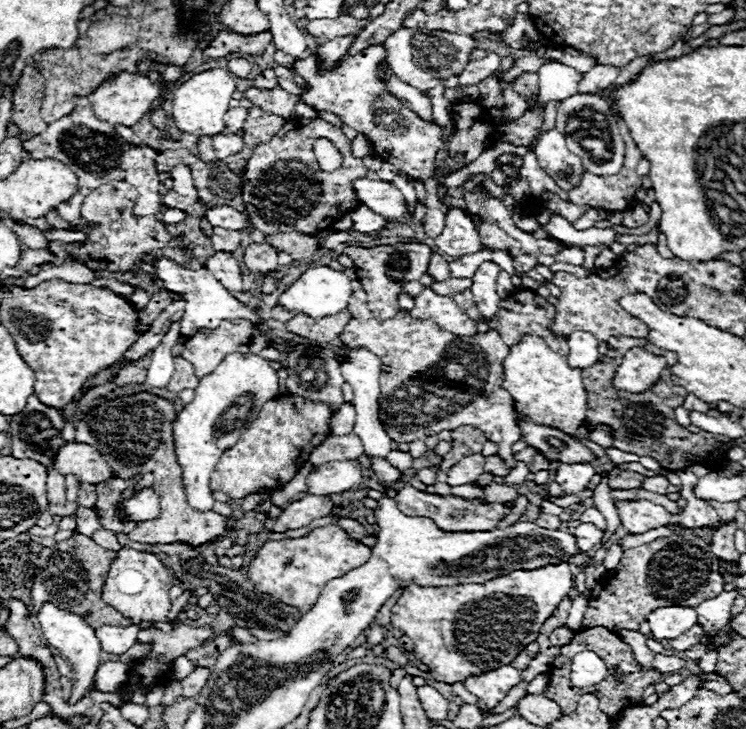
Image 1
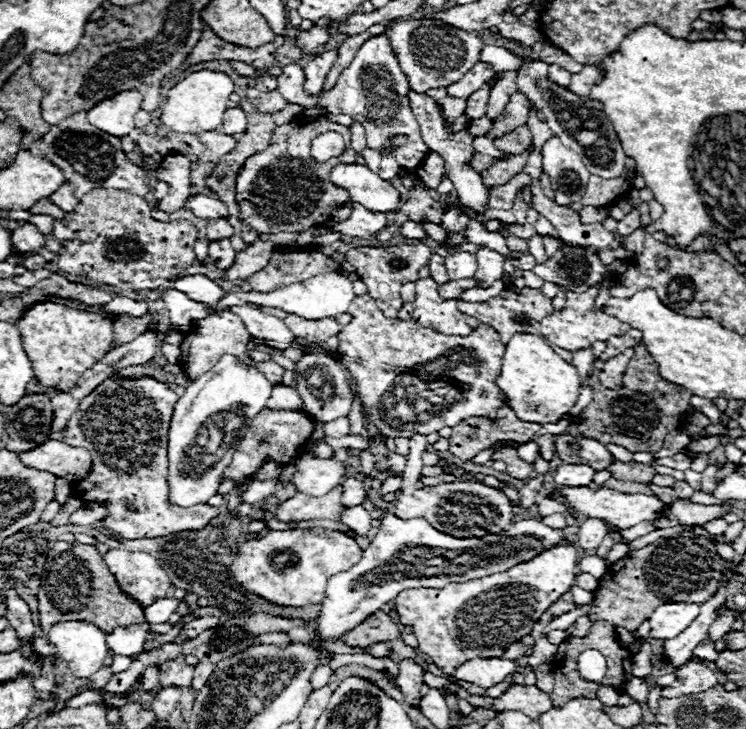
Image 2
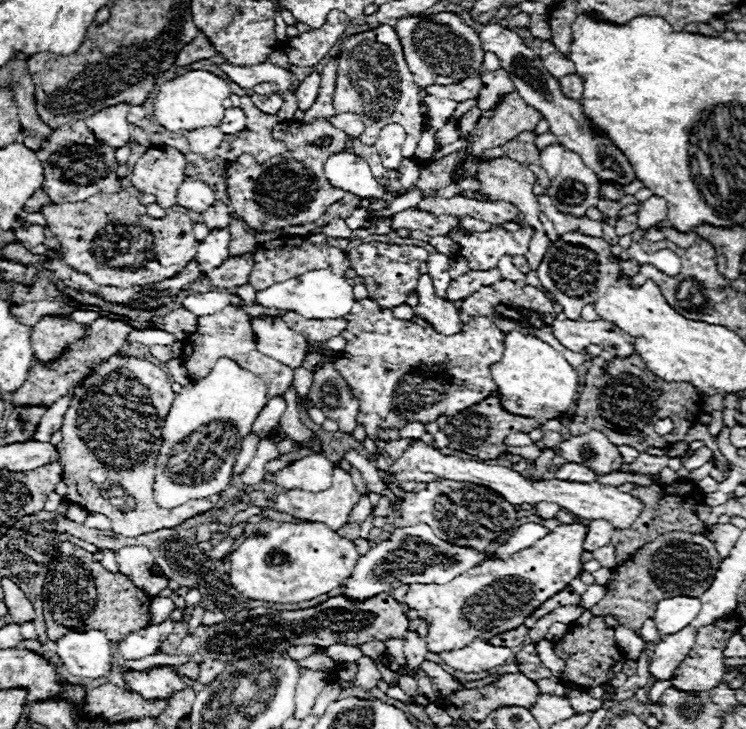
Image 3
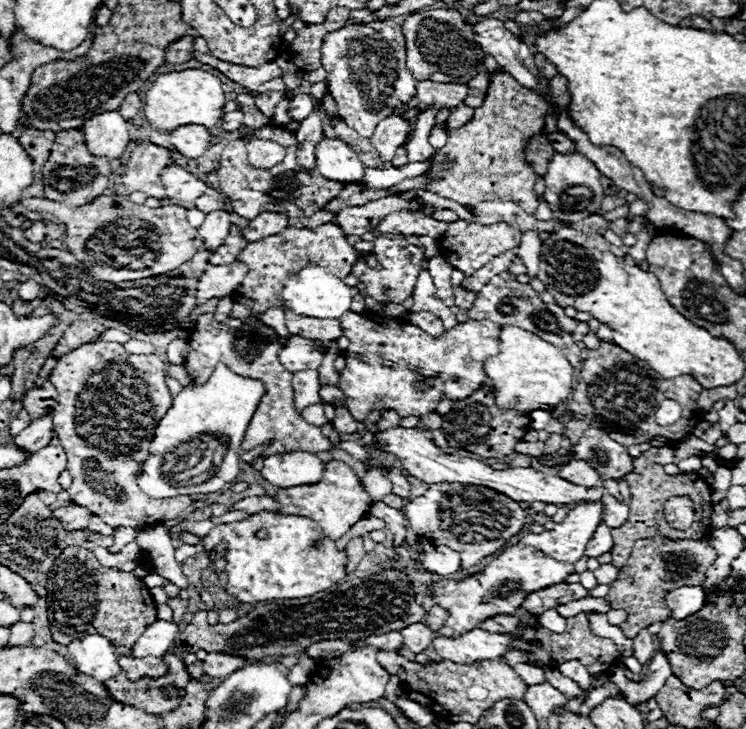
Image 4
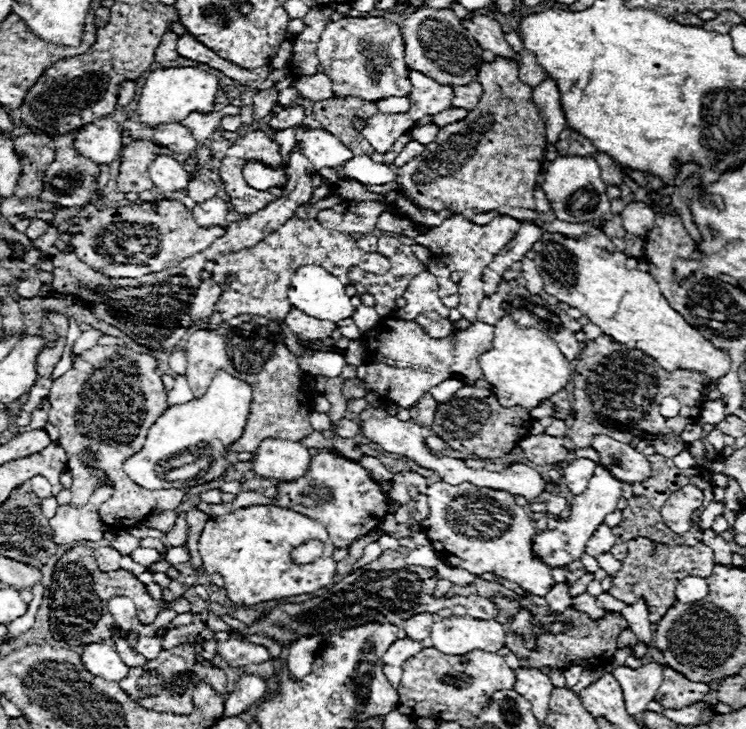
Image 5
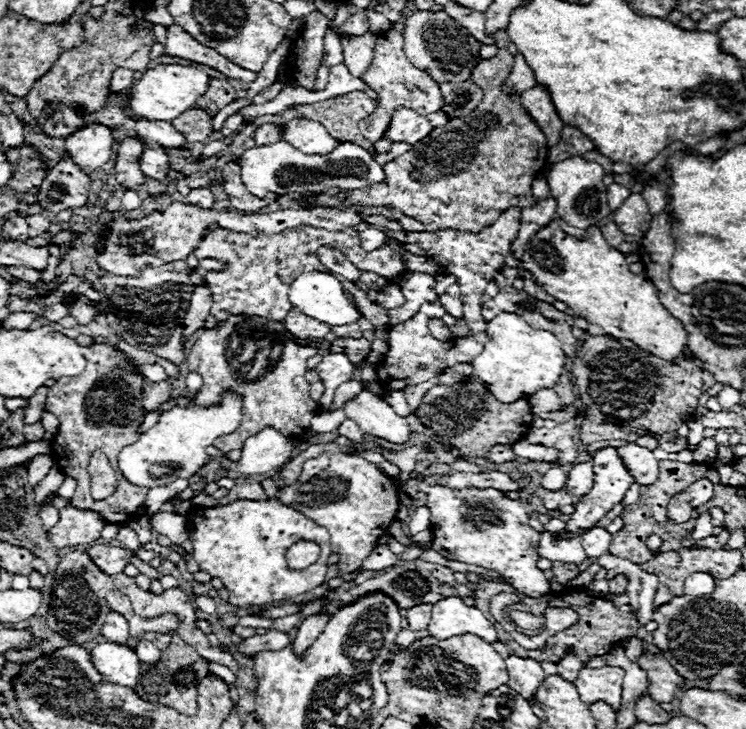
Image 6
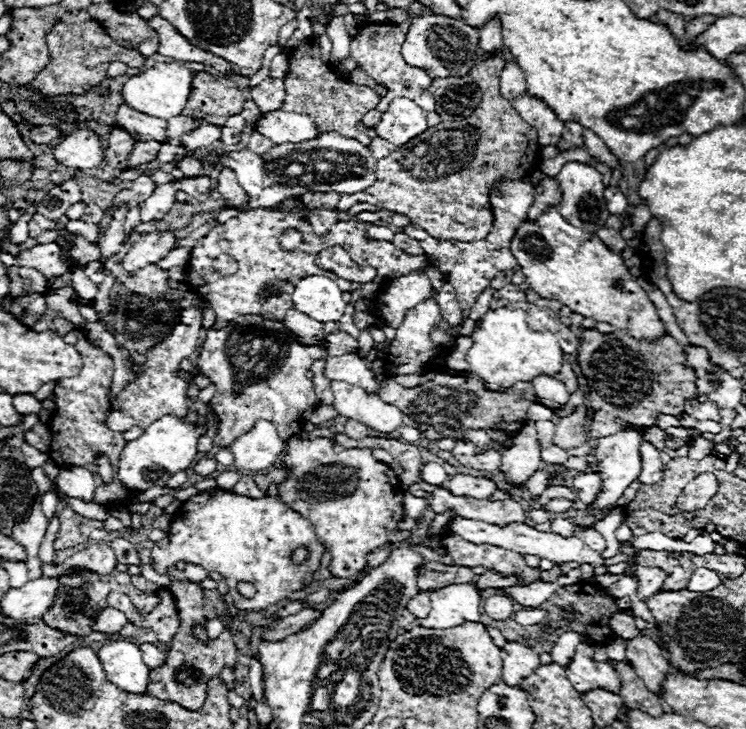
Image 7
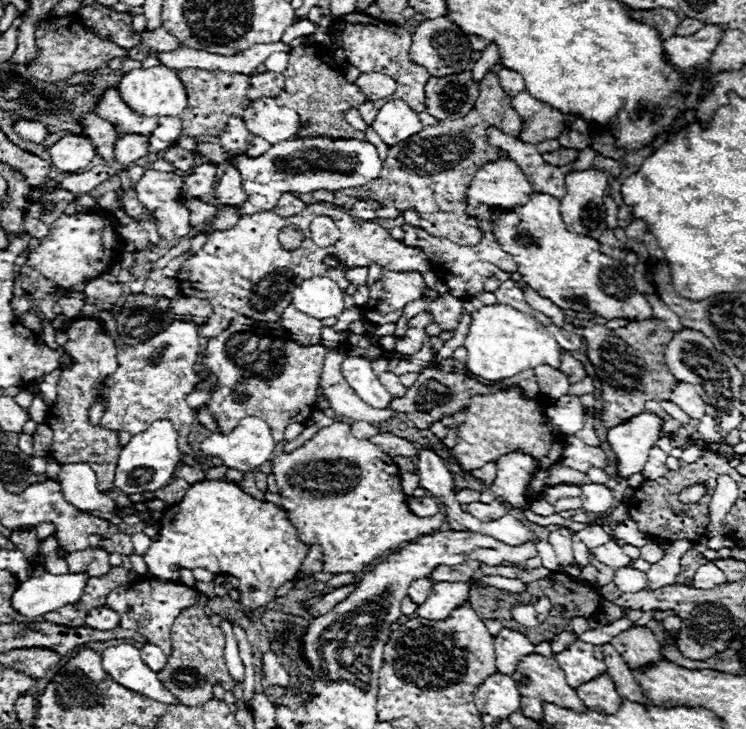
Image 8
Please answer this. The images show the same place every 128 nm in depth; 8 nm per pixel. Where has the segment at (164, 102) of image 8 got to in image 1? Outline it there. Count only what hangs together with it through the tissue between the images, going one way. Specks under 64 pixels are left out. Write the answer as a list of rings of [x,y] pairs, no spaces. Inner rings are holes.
[[[222,68],[206,70],[202,74],[192,76],[188,82],[184,82],[180,88],[172,92],[172,118],[176,126],[182,132],[194,134],[194,136],[216,136],[222,134],[224,114],[228,110],[228,102],[232,100],[232,92],[236,90],[236,84],[232,80],[232,74]]]

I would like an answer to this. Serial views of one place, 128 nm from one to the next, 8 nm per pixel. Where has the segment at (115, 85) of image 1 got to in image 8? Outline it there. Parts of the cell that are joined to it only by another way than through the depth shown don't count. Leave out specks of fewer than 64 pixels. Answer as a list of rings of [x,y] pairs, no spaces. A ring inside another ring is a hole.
[[[68,134],[50,148],[50,162],[62,172],[80,172],[96,156],[94,144],[86,136]]]

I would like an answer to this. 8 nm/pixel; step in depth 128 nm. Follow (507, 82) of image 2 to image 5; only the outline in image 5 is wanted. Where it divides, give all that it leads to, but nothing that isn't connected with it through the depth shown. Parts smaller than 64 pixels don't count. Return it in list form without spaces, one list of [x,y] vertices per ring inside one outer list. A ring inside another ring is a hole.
[[[470,82],[466,86],[454,86],[454,108],[472,110],[482,98],[482,86],[480,82]]]

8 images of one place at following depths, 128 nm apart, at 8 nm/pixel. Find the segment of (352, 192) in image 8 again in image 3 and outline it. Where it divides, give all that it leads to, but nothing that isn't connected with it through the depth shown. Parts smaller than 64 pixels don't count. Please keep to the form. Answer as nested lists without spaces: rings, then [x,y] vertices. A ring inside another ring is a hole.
[[[512,92],[498,108],[494,108],[494,112],[482,112],[474,132],[464,136],[470,142],[466,152],[480,156],[486,148],[496,148],[520,132],[532,132],[540,120],[542,114],[530,108],[518,92]],[[502,156],[498,160],[482,164],[476,178],[480,180],[480,194],[490,196],[492,200],[506,200],[514,204],[535,230],[543,229],[539,220],[538,198],[532,192],[536,176],[524,164],[506,160]]]

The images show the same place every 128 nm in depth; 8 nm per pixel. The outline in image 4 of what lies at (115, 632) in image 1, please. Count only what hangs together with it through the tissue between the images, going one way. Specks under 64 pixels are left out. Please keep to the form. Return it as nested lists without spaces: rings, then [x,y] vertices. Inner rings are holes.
[[[156,620],[136,640],[136,644],[130,648],[130,654],[134,658],[146,658],[146,656],[160,658],[172,648],[176,636],[178,636],[178,624],[166,622],[166,620]]]

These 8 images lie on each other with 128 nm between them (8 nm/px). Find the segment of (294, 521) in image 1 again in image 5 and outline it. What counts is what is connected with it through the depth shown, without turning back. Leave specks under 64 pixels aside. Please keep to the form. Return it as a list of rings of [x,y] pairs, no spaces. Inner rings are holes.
[[[330,452],[312,456],[310,472],[300,480],[278,484],[274,504],[324,524],[336,548],[348,548],[354,540],[378,528],[384,520],[384,514],[388,512],[388,496],[380,490],[378,482],[374,482],[360,464]]]

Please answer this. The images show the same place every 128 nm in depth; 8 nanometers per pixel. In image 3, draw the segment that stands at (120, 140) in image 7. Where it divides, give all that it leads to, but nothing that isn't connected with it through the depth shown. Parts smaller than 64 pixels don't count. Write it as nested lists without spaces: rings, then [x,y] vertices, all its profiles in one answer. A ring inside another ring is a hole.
[[[150,148],[134,166],[132,186],[144,194],[154,194],[156,202],[168,210],[176,206],[176,190],[184,182],[186,158],[176,148]]]

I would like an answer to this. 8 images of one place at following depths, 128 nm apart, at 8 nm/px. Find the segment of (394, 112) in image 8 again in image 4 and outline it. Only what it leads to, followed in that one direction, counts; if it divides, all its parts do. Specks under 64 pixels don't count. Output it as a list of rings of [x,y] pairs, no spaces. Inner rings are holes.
[[[434,126],[434,130],[430,132],[430,144],[438,150],[438,148],[442,148],[444,144],[446,144],[446,140],[448,140],[448,132],[446,132],[446,126]]]

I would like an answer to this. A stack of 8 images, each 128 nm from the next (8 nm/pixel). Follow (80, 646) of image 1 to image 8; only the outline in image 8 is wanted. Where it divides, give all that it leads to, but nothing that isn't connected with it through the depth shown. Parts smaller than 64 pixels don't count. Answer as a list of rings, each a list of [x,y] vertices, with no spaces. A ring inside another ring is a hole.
[[[118,644],[112,648],[106,648],[102,652],[104,670],[110,672],[112,680],[120,686],[134,690],[142,696],[150,696],[152,700],[166,702],[166,704],[180,704],[170,690],[166,690],[160,680],[156,678],[156,672],[152,672],[140,658],[140,650],[132,644]]]

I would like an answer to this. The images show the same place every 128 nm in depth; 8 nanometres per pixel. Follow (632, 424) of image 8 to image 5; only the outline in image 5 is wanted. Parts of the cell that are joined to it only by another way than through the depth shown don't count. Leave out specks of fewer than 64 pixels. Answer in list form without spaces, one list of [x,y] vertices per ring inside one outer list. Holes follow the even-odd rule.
[[[598,466],[598,472],[594,472],[594,476],[590,478],[590,484],[586,488],[586,492],[578,494],[572,498],[572,504],[570,504],[570,516],[566,520],[560,520],[558,522],[558,528],[554,530],[544,530],[540,534],[536,534],[532,540],[534,544],[534,550],[532,554],[538,556],[548,568],[562,568],[574,560],[580,560],[584,548],[586,548],[586,542],[590,540],[590,536],[596,532],[598,524],[604,522],[604,516],[614,512],[616,510],[616,502],[618,498],[622,496],[622,488],[620,488],[620,480],[616,480],[614,476],[610,476],[610,472],[606,472],[606,468]]]

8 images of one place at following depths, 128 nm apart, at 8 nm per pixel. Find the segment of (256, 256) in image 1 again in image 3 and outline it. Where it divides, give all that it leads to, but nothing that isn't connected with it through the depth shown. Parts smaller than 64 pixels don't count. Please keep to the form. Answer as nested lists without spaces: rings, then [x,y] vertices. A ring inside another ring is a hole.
[[[254,254],[232,256],[230,260],[226,260],[226,264],[222,264],[222,268],[214,268],[214,272],[208,272],[206,278],[212,286],[228,290],[232,286],[246,284],[252,268],[254,268]]]

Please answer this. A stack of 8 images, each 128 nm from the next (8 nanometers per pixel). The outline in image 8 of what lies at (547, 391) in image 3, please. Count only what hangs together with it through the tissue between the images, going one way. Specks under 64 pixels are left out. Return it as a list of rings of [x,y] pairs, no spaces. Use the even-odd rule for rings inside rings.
[[[506,304],[482,306],[474,312],[464,346],[468,350],[466,368],[484,380],[504,380],[540,364],[548,364],[558,370],[562,356],[562,348],[556,344],[546,326],[536,322],[530,314],[518,312]]]

